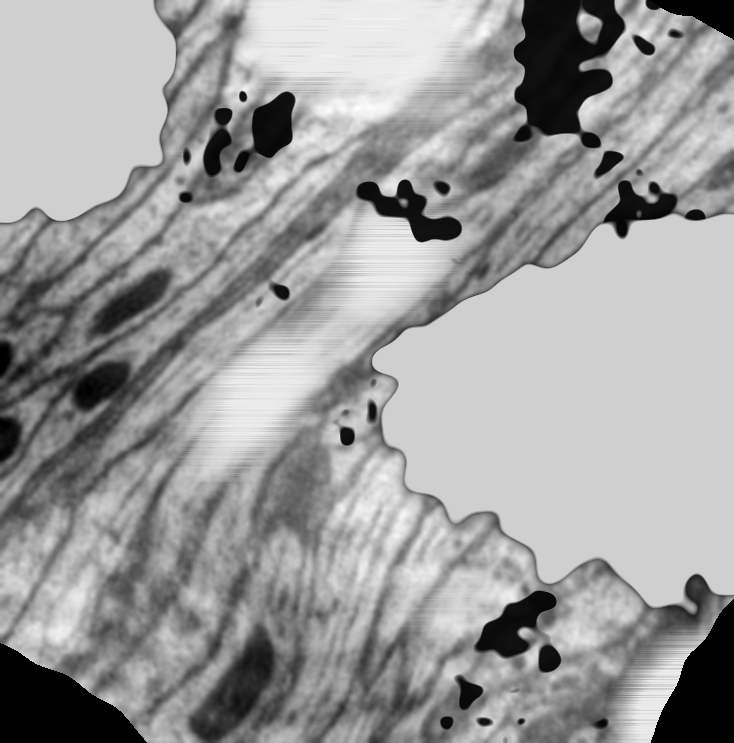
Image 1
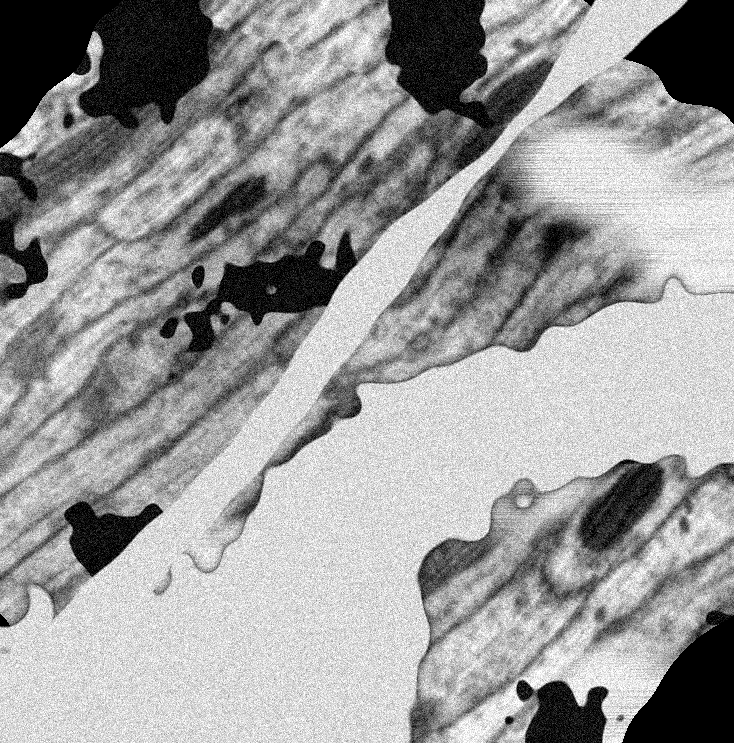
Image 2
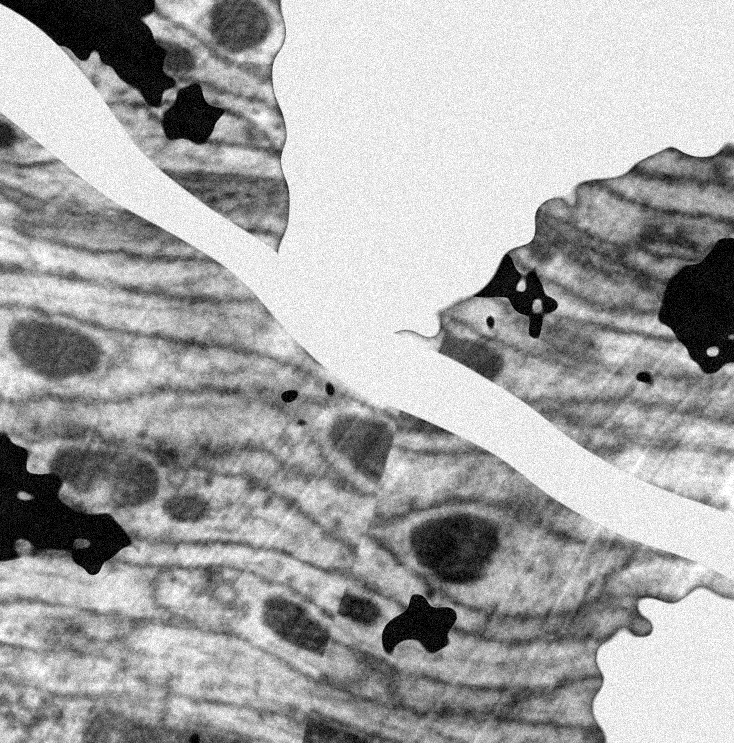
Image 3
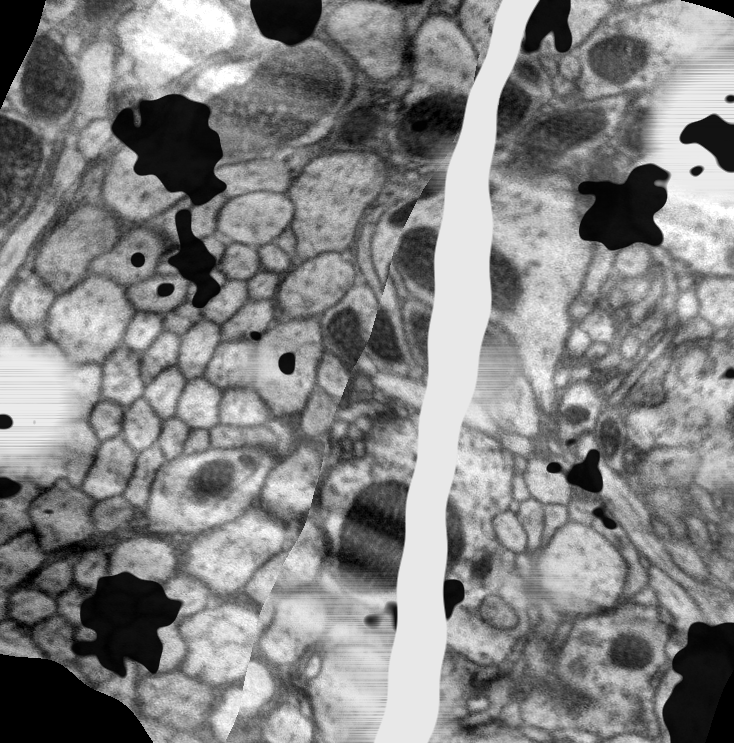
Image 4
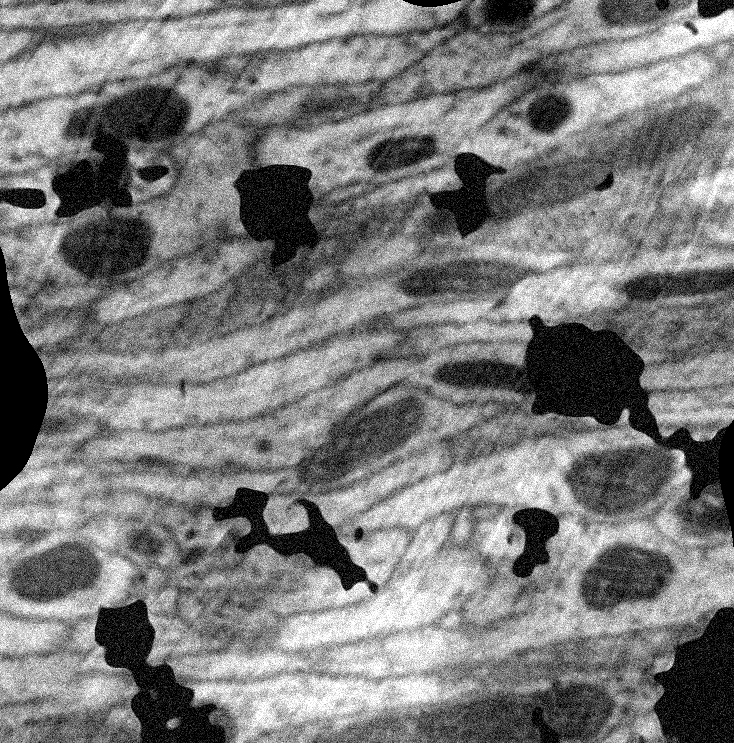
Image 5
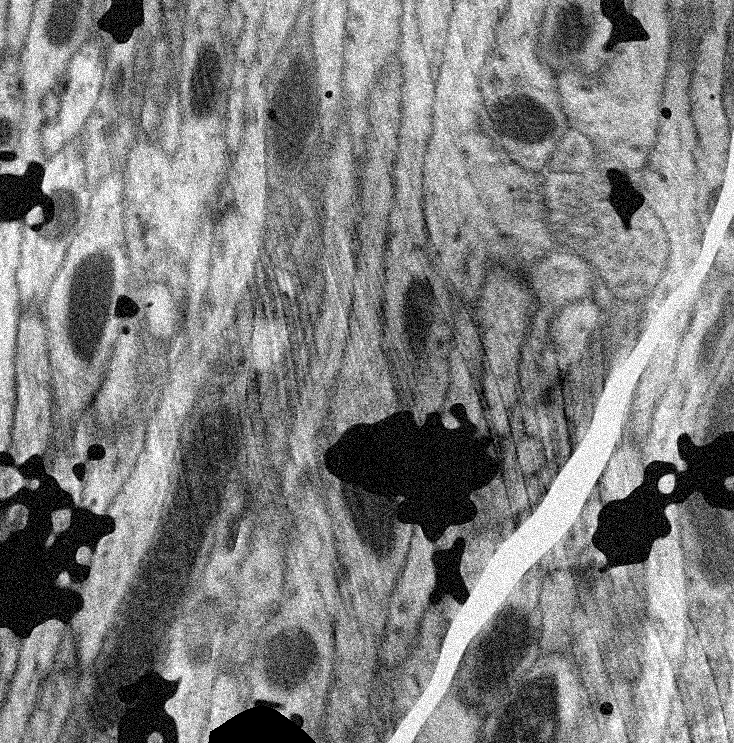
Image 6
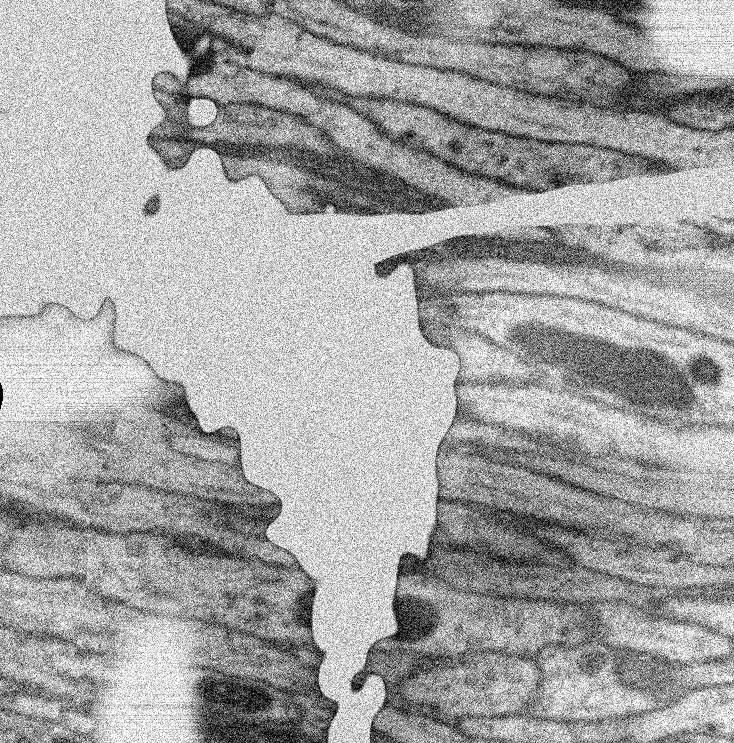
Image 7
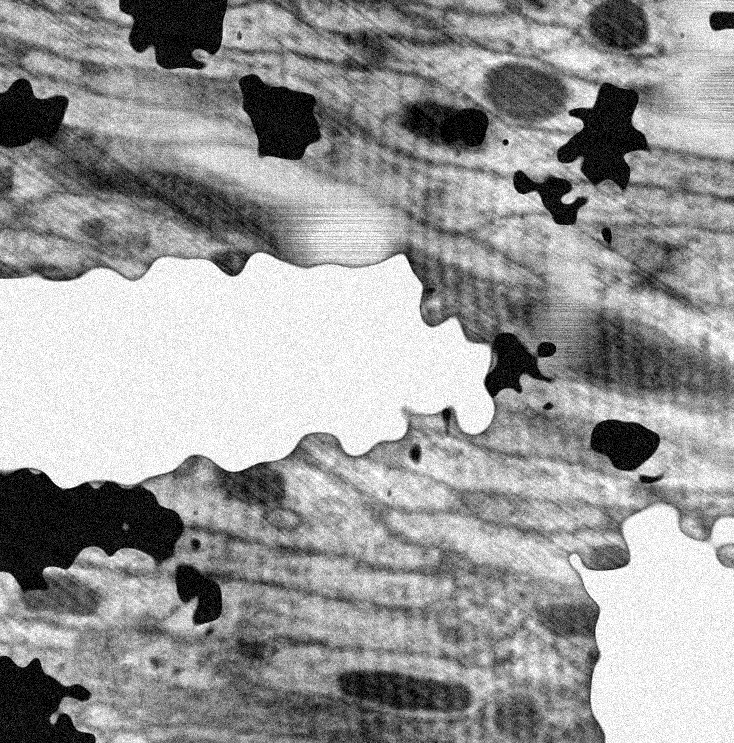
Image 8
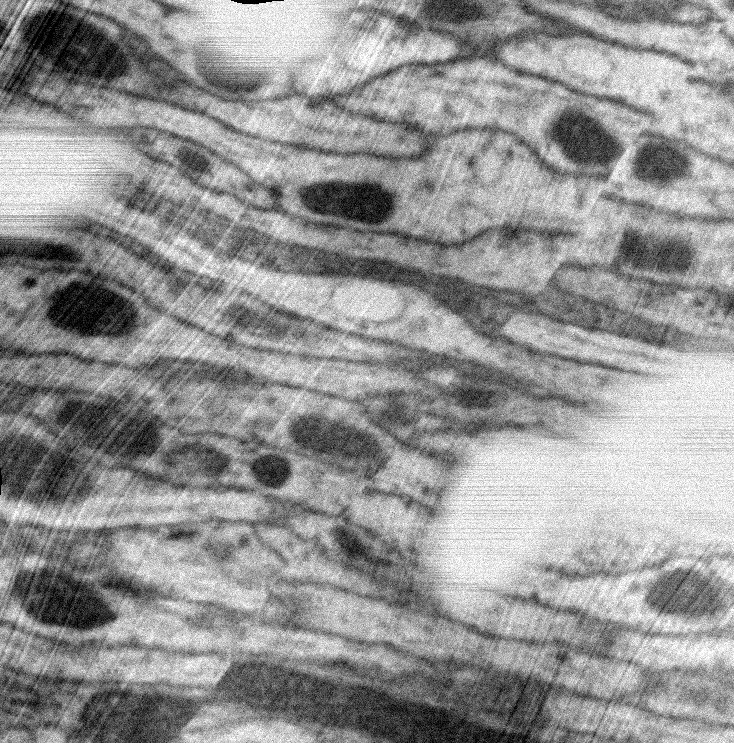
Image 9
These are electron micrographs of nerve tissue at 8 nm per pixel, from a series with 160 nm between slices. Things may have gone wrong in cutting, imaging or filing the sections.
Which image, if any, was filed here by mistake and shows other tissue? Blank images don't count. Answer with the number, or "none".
4

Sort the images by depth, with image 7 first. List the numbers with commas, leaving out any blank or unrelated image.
7, 1, 2, 3, 9, 5, 6, 8

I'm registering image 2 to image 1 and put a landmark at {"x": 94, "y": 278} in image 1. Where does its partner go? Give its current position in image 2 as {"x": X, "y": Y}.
{"x": 651, "y": 549}

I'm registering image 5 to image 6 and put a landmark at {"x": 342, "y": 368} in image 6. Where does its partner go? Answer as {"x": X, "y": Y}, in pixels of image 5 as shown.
{"x": 386, "y": 341}

